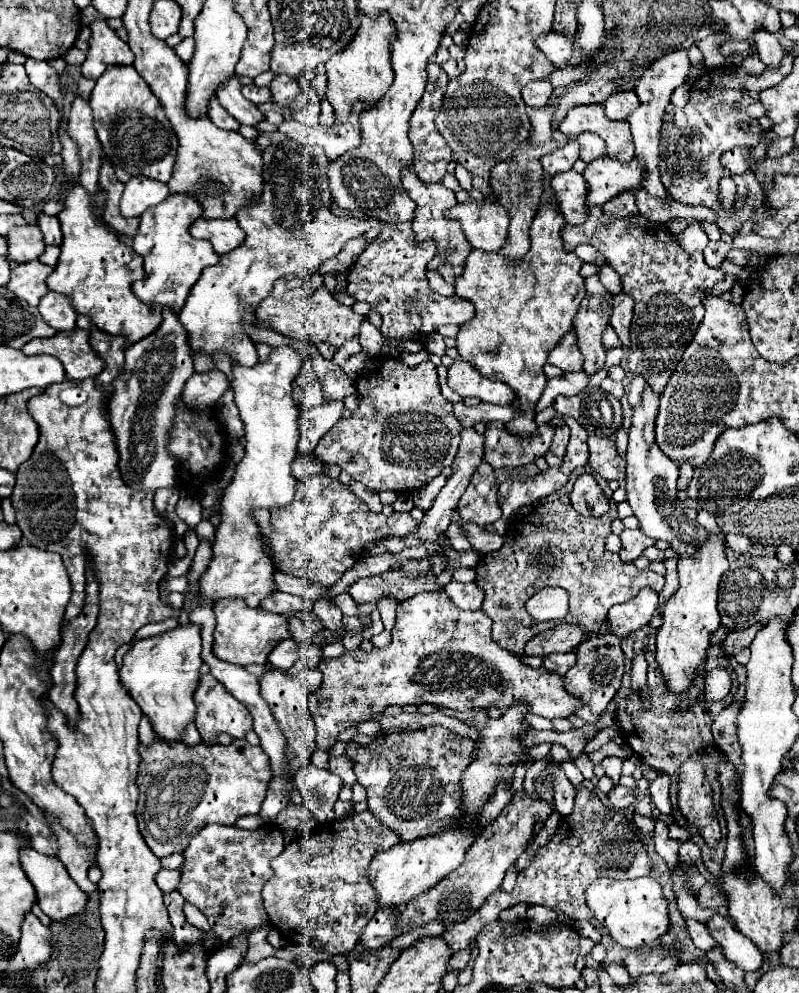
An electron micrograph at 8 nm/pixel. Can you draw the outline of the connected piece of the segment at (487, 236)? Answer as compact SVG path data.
M470 199L454 205L444 215L460 221L462 231L474 249L498 251L506 241L510 217L506 209L494 201Z

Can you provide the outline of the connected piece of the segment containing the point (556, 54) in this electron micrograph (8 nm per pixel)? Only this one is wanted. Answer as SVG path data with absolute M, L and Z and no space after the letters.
M546 33L540 35L536 39L536 45L540 47L540 51L548 57L548 61L556 67L556 69L564 69L572 57L572 41L568 41L566 37L562 37L560 33Z

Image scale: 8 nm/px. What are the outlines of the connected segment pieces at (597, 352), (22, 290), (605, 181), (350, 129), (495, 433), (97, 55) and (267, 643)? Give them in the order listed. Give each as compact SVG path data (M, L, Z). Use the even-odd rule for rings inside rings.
M588 277L584 281L586 297L574 317L574 333L580 351L584 353L584 371L596 373L604 367L606 353L602 347L602 333L608 327L612 315L612 295L604 289L598 277Z
M30 261L30 263L20 263L12 269L10 281L8 281L8 289L28 301L30 305L38 305L38 301L44 297L44 293L48 293L46 287L46 277L54 271L54 267L44 265L40 261Z
M600 157L584 171L588 181L588 205L604 205L620 193L636 191L646 177L644 167L632 159L632 163L620 163L610 157Z
M356 103L356 111L350 115L348 123L332 125L330 129L322 127L322 125L318 125L316 129L306 129L305 125L296 123L294 119L280 123L278 129L307 149L311 149L311 145L322 147L328 161L334 161L334 159L342 157L344 153L360 147L360 143L362 143L360 123L358 123L360 111L362 111L362 105Z
M552 407L540 411L536 415L536 433L532 435L514 435L500 421L490 421L484 433L484 461L488 461L494 469L498 467L522 467L532 463L536 457L544 455L554 437L554 417L556 411Z
M94 21L90 23L90 29L92 29L92 39L90 39L90 51L80 69L82 77L96 81L112 65L132 65L134 55L128 43L124 43L106 25L106 21Z
M220 599L214 603L216 613L216 629L214 629L214 655L222 661L246 667L252 663L268 663L268 655L276 643L282 639L290 639L288 619L278 613L270 613L264 609L252 609L242 599Z

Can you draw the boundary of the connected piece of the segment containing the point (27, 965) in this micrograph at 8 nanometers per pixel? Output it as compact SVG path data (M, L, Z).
M32 913L26 915L22 923L22 939L20 939L20 951L10 965L8 973L38 969L44 965L52 955L52 933L48 927L40 923L40 919Z

